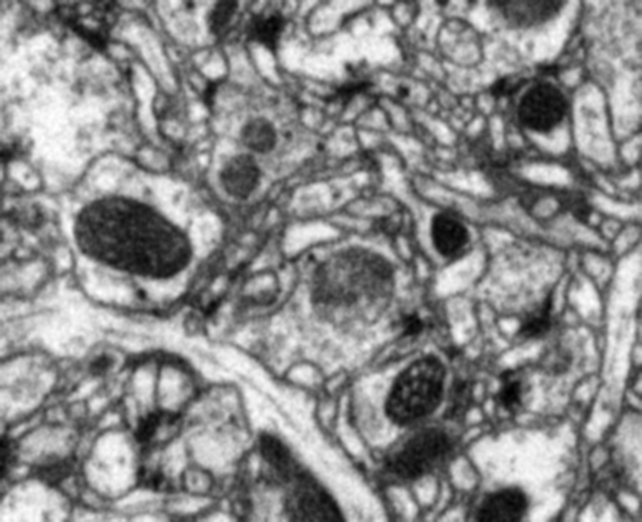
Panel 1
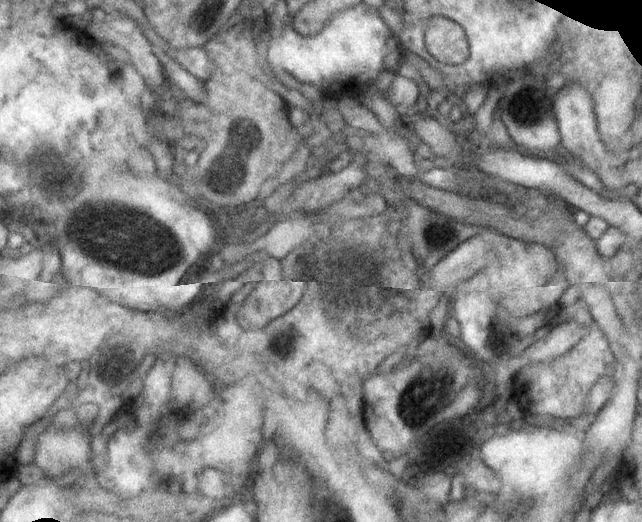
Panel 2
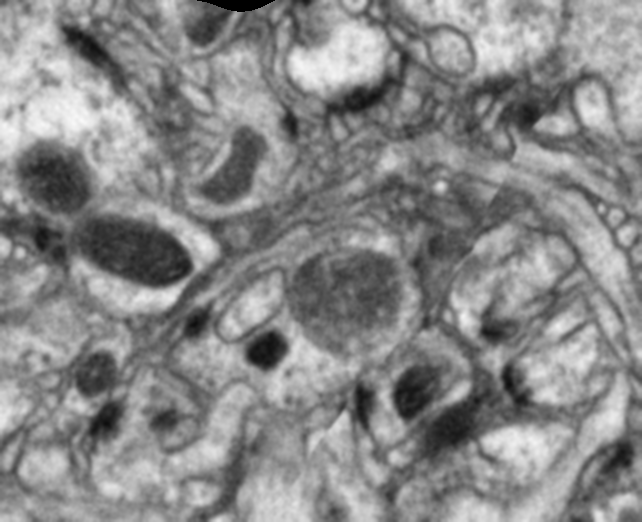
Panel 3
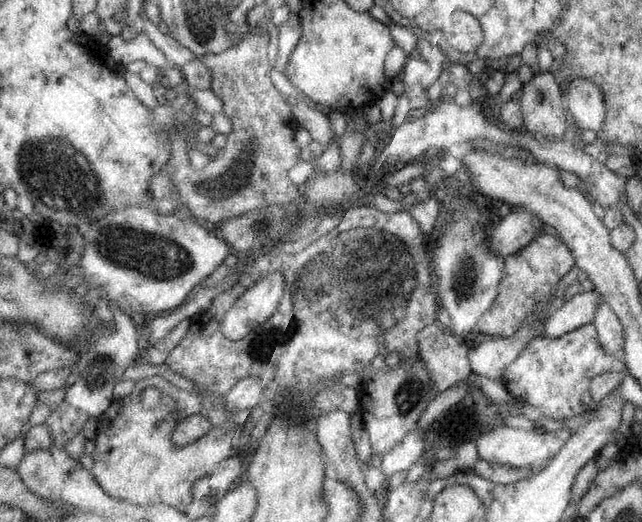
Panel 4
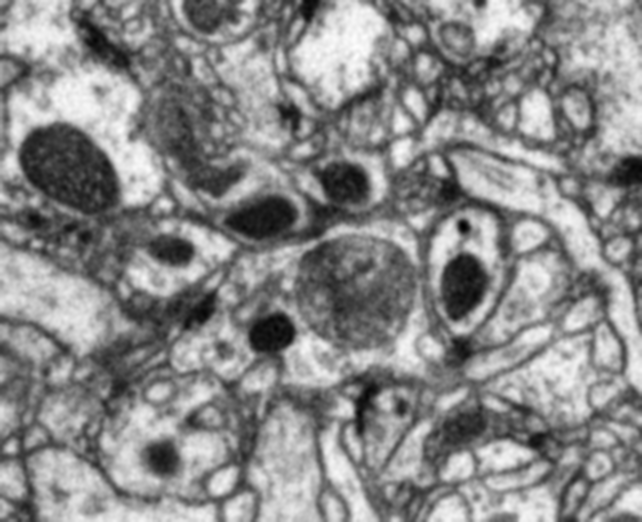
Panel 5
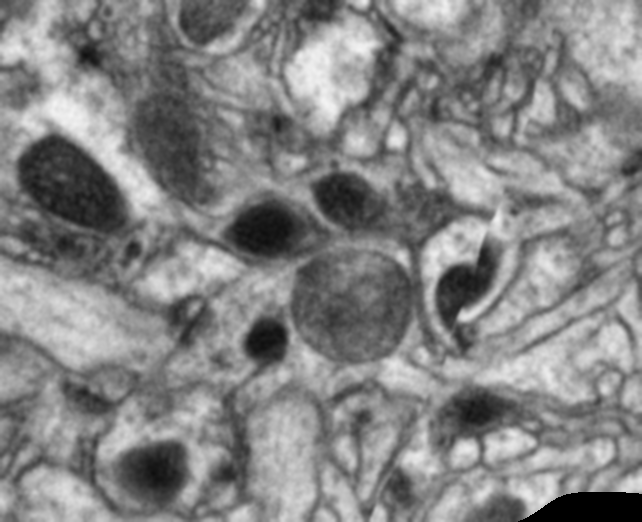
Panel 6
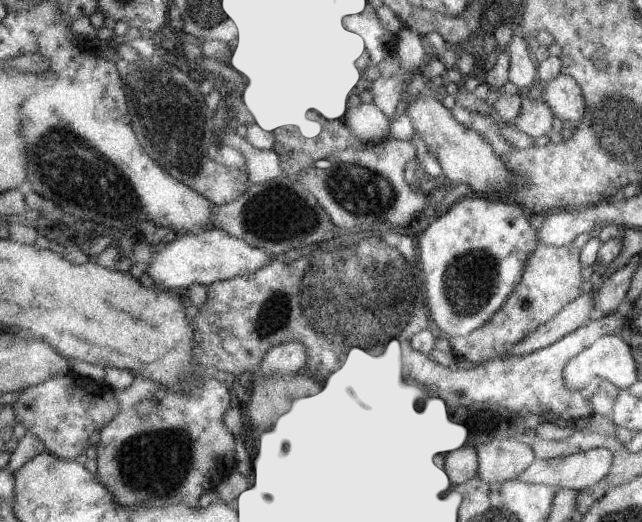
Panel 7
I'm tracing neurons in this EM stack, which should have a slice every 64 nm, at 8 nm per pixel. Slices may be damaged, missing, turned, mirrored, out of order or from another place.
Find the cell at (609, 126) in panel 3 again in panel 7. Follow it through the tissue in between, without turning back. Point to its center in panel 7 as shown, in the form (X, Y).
(564, 96)

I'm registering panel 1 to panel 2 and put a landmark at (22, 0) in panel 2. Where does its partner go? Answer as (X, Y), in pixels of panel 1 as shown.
(34, 0)

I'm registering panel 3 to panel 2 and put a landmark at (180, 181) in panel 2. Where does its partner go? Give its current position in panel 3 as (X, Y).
(184, 192)

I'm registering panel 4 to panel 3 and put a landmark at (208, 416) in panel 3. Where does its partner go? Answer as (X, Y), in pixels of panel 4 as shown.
(212, 415)

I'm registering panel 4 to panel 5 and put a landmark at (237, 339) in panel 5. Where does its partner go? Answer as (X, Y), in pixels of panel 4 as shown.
(233, 348)

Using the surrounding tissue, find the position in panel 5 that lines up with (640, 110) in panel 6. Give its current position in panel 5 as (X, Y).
(635, 123)

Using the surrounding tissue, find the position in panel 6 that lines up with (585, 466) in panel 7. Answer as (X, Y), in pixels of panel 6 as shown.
(590, 453)

